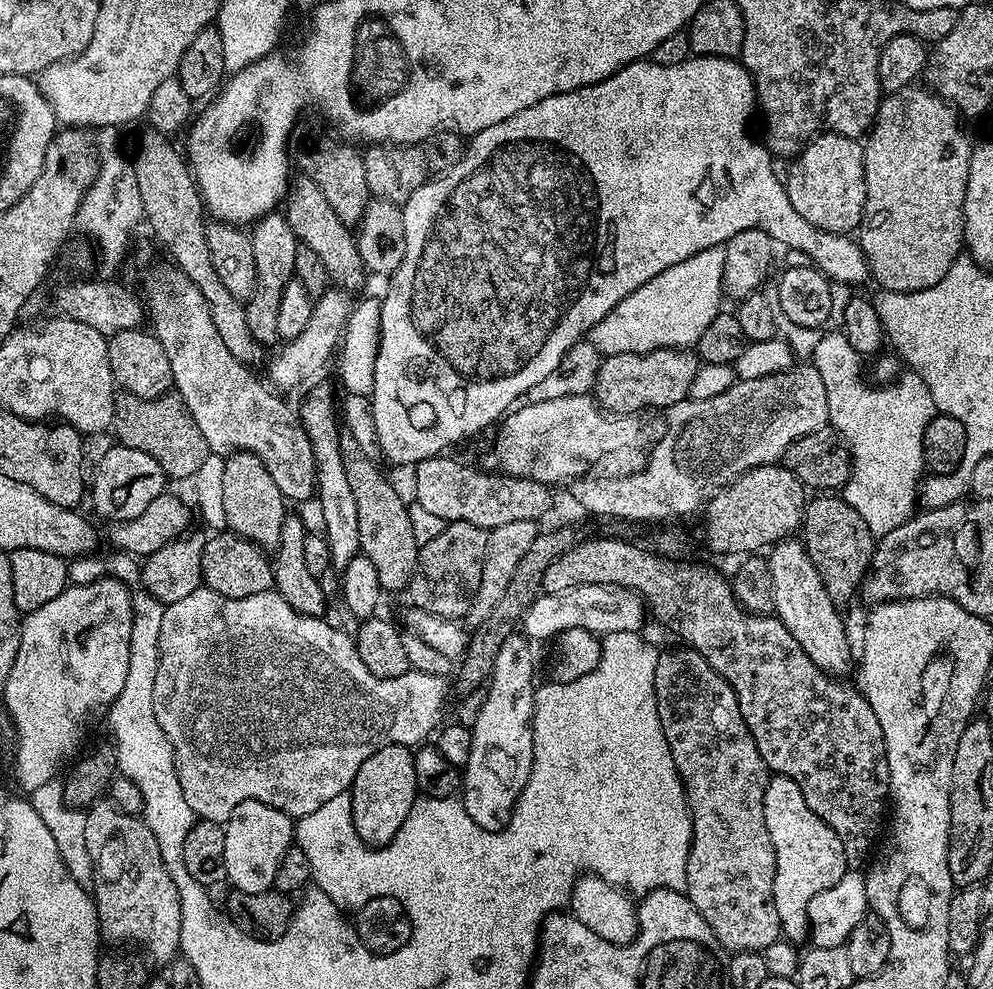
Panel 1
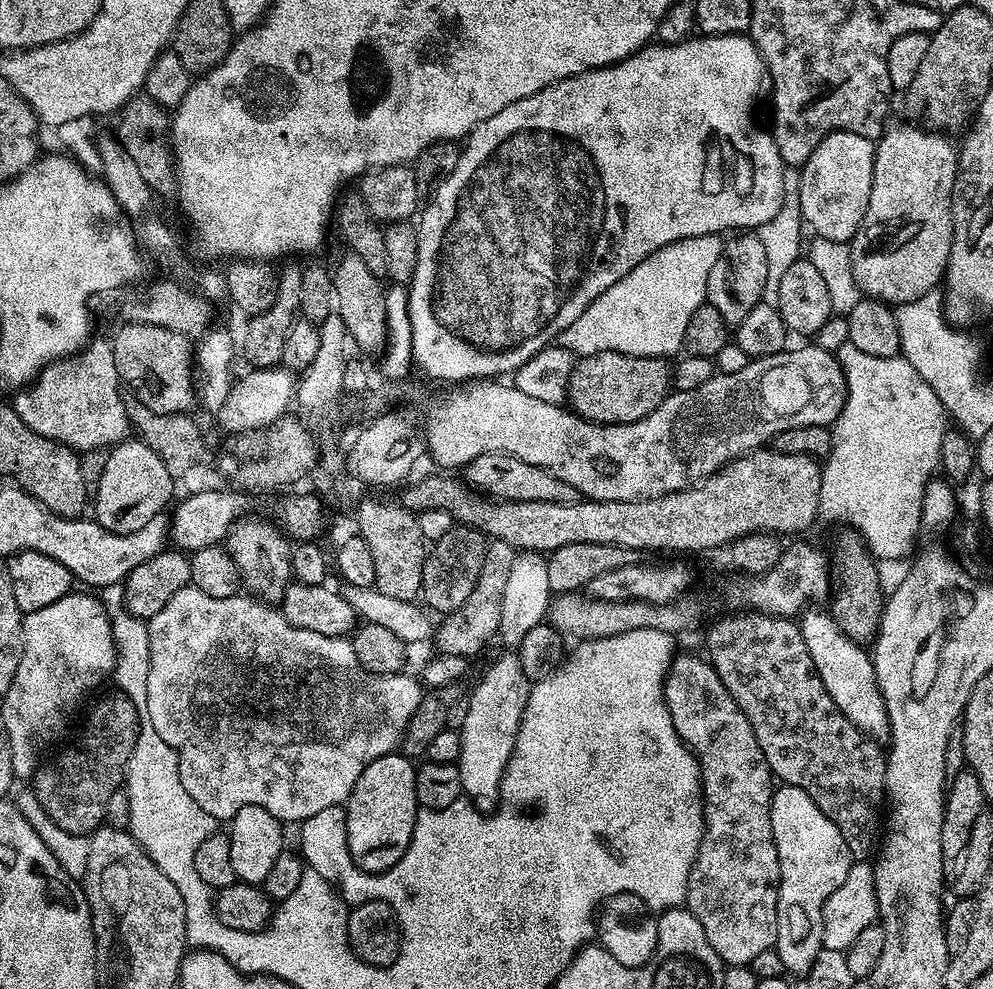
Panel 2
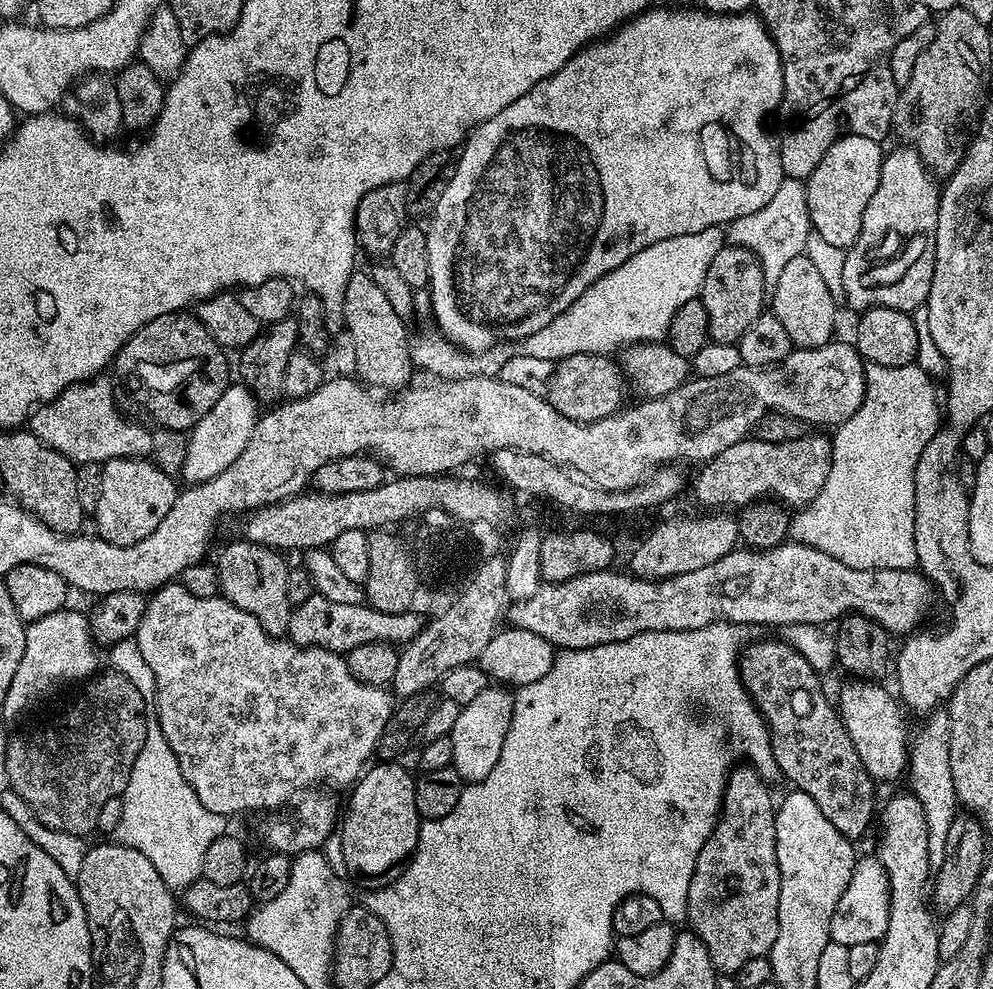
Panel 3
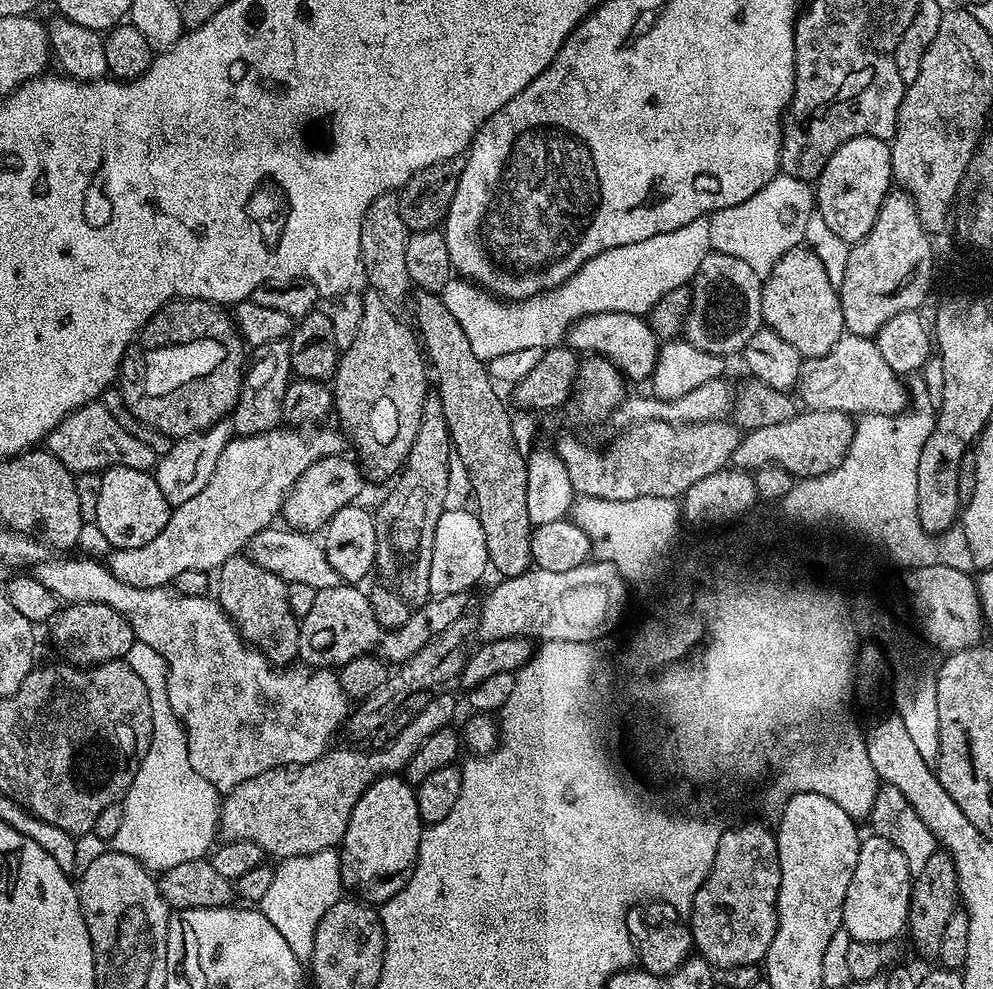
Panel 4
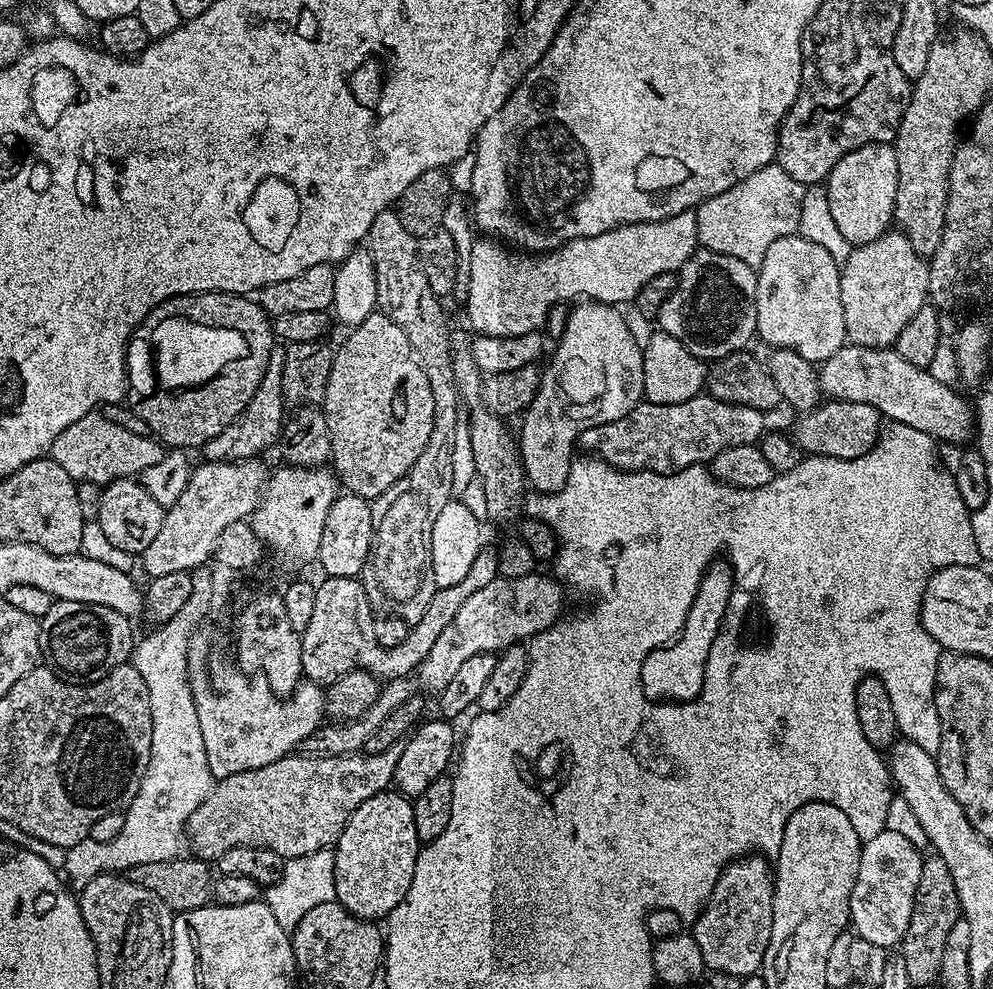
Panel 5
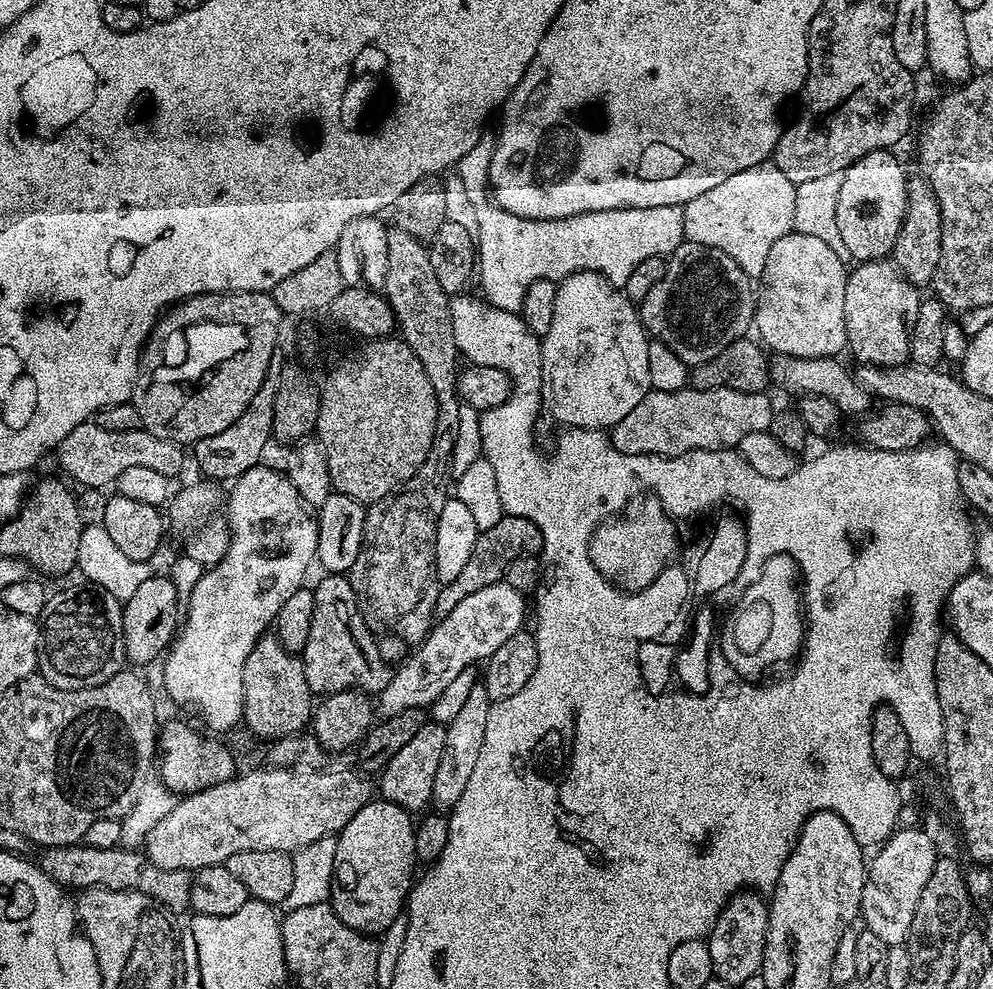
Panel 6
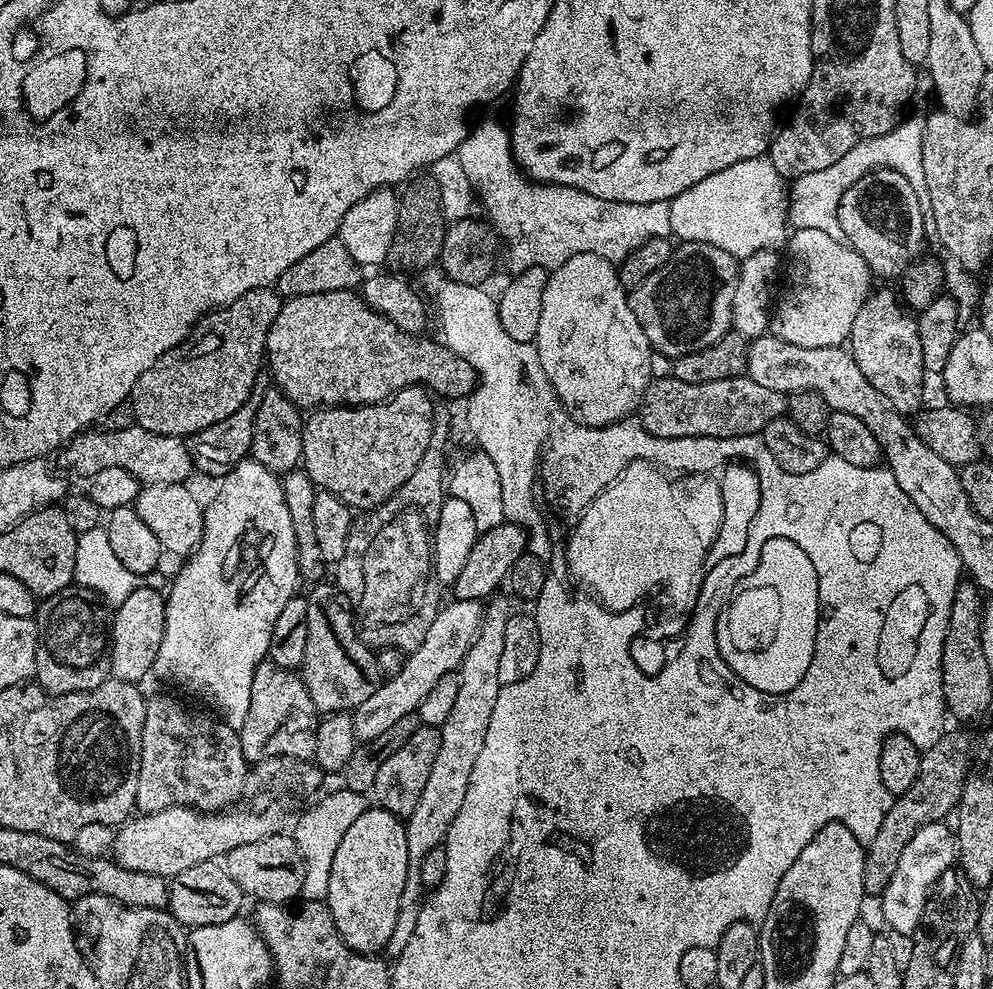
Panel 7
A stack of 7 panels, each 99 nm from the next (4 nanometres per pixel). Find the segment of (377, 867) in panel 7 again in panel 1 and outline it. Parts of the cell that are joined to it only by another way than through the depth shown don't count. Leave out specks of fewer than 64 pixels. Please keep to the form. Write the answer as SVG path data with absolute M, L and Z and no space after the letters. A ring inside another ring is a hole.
M391 744L370 754L354 778L350 795L353 826L358 838L374 848L390 843L406 821L406 814L410 814L410 806L418 799L413 749L407 744Z

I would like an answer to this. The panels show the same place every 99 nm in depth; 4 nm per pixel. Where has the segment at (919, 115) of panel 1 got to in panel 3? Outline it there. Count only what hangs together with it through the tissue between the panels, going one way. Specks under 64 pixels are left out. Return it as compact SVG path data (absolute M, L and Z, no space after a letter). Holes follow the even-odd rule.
M910 146L903 147L885 155L878 190L874 190L874 198L862 214L862 230L844 253L844 300L857 313L867 308L893 308L912 314L930 294L941 189L920 155Z

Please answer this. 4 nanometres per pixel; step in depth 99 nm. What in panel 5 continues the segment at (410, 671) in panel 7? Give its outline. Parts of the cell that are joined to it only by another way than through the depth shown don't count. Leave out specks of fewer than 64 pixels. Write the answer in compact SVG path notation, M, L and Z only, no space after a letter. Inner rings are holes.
M533 574L506 580L497 578L490 586L482 586L478 594L473 594L463 605L454 622L442 630L438 642L430 649L430 654L421 662L418 669L420 684L438 694L450 682L450 677L474 654L483 652L499 653L517 642L527 641L561 619L564 608L565 589L551 575Z

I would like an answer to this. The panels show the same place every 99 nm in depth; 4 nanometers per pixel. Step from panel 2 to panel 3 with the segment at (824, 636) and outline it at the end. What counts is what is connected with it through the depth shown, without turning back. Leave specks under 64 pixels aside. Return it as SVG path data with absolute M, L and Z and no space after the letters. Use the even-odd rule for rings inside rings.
M853 679L840 692L838 699L838 711L840 721L844 724L846 734L850 734L850 742L854 742L854 750L858 750L858 758L862 758L862 766L866 766L866 774L870 774L873 780L896 780L904 772L904 767L910 764L910 736L908 740L908 724L904 721L905 709L901 701L895 695L892 696L880 682L867 682Z

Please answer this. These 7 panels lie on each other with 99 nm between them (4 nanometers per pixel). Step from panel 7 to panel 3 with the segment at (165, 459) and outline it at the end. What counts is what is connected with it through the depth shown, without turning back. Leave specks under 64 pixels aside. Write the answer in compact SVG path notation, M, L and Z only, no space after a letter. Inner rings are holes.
M101 374L82 384L72 384L48 404L39 405L26 421L27 431L33 432L43 444L58 450L58 454L77 466L102 466L108 460L118 458L138 460L151 457L152 432L127 420L120 413L120 408L116 405L116 392L106 377L107 375Z

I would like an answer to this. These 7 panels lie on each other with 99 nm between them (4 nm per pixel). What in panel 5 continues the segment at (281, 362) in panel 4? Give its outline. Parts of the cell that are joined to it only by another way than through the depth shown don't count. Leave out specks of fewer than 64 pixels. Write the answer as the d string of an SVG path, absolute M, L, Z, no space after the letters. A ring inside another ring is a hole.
M273 358L268 363L266 374L258 386L258 390L254 390L254 398L250 398L246 410L242 410L242 414L238 414L238 418L234 418L234 422L230 422L230 426L226 426L226 430L222 430L222 434L210 438L210 442L204 444L203 459L205 461L250 460L259 457L264 454L260 452L266 451L271 444L273 447L279 441L285 423L286 405L282 390L282 363L279 359Z

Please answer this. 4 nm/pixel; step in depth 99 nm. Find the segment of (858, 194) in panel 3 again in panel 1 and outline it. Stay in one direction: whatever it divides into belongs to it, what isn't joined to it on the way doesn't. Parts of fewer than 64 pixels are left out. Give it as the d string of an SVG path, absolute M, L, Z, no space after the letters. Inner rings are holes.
M837 132L813 136L791 161L786 175L790 206L824 232L848 234L859 229L866 206L864 146L859 139Z

